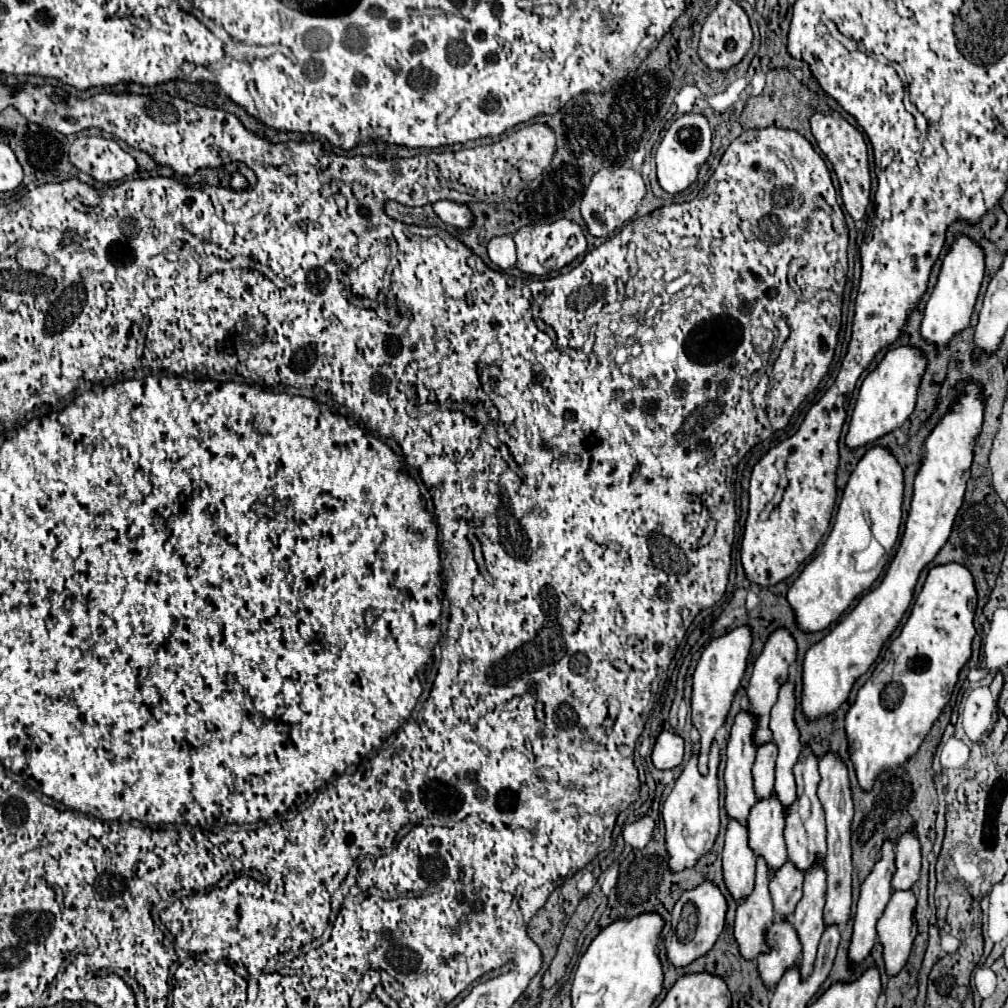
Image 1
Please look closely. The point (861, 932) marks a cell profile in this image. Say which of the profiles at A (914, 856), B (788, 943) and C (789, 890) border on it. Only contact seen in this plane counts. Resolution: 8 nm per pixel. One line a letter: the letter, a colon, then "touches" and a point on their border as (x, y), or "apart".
A: touches (893, 869)
B: apart
C: apart

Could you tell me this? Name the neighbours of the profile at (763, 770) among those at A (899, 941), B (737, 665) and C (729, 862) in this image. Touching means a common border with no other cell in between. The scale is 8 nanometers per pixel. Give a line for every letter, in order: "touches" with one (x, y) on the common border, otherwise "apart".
A: apart
B: apart
C: apart

